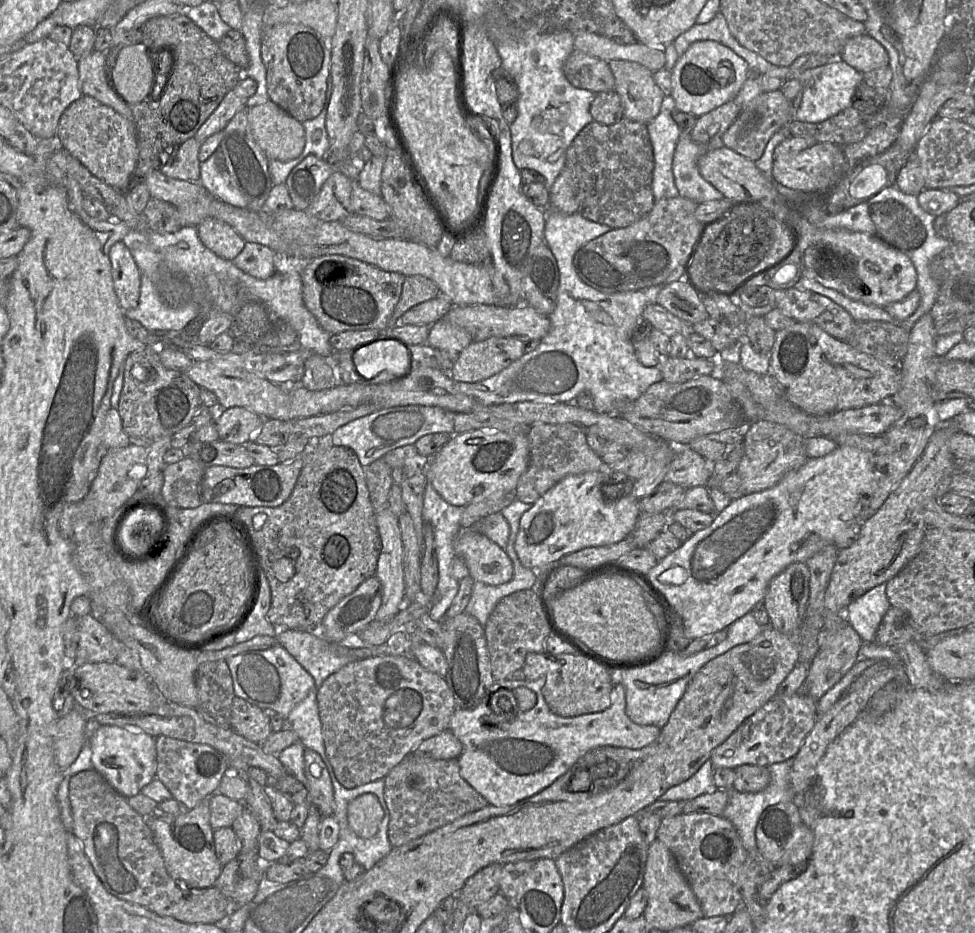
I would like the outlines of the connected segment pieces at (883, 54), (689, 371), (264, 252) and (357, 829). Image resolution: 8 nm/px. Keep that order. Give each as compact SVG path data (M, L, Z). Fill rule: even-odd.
M868 34L850 38L839 57L862 74L889 66L887 51Z
M663 354L656 367L662 373L662 381L672 384L682 383L698 376L715 375L712 360L694 356L676 358L670 354Z
M246 242L243 250L232 260L232 263L254 278L267 279L276 273L274 264L276 254L267 246Z
M365 793L349 803L347 817L349 826L357 836L370 838L378 832L384 810L377 796Z

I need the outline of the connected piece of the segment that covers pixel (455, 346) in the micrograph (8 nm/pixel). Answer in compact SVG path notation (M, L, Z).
M442 318L430 326L425 344L435 350L440 350L440 352L447 352L456 358L471 342L469 333Z

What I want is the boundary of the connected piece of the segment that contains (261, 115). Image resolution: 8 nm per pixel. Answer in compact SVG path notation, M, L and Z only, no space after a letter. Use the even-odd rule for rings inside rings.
M272 100L249 109L248 123L254 140L268 159L289 161L297 158L302 153L305 146L305 131L302 123Z

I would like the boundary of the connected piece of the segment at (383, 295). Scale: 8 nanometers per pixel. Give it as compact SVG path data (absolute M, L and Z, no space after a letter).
M339 254L312 259L301 267L305 307L329 335L350 330L376 329L383 333L400 299L405 276Z

